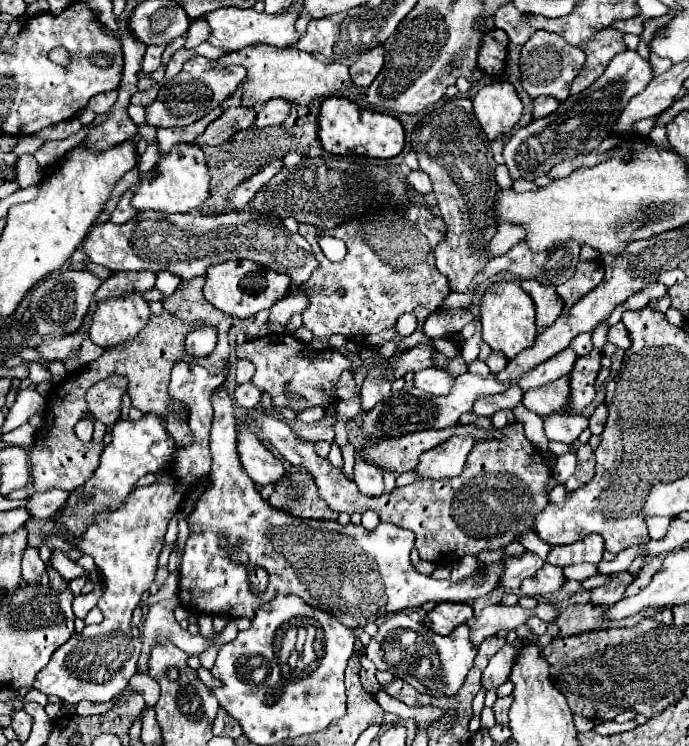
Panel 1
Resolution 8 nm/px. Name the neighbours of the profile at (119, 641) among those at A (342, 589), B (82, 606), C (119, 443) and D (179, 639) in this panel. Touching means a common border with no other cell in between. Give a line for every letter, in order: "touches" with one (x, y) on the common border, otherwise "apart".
A: touches (210, 429)
B: touches (101, 593)
C: touches (92, 522)
D: touches (138, 656)

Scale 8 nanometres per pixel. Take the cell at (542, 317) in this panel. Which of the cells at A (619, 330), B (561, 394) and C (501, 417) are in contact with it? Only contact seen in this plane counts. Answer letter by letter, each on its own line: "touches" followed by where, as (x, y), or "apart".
A: apart
B: apart
C: apart

